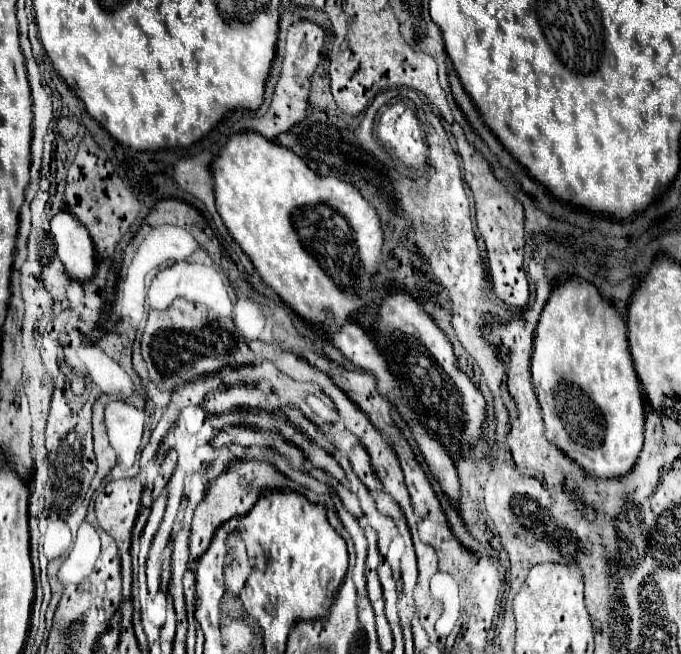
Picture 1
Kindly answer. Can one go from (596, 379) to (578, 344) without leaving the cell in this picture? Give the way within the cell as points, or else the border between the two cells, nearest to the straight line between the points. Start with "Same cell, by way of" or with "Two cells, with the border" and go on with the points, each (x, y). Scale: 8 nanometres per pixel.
Same cell, by way of (587, 360)

